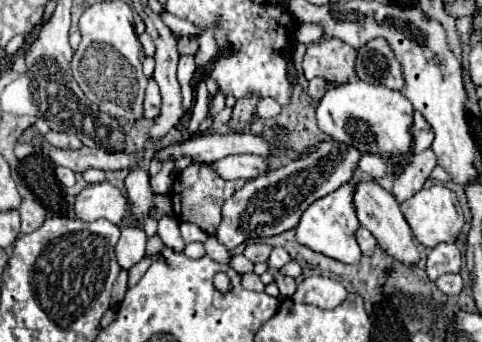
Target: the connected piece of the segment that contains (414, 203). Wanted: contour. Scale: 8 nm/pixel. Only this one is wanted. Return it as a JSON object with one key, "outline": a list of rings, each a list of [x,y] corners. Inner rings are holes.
{"outline":[[[435,183],[431,189],[421,189],[417,195],[413,195],[411,199],[401,203],[401,213],[407,219],[415,239],[425,245],[425,247],[435,247],[437,243],[455,243],[465,221],[463,217],[457,213],[455,207],[455,193],[451,189],[447,189],[441,183]]]}

